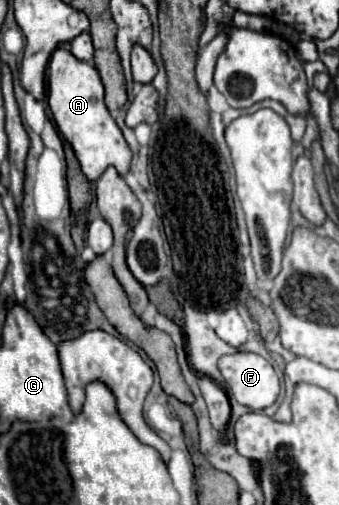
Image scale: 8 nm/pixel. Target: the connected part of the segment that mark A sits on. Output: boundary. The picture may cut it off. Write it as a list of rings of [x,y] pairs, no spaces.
[[[56,49],[48,65],[48,107],[58,131],[72,145],[88,181],[96,181],[110,165],[116,167],[118,175],[128,173],[132,151],[104,105],[104,87],[94,65],[78,61],[66,49]]]

